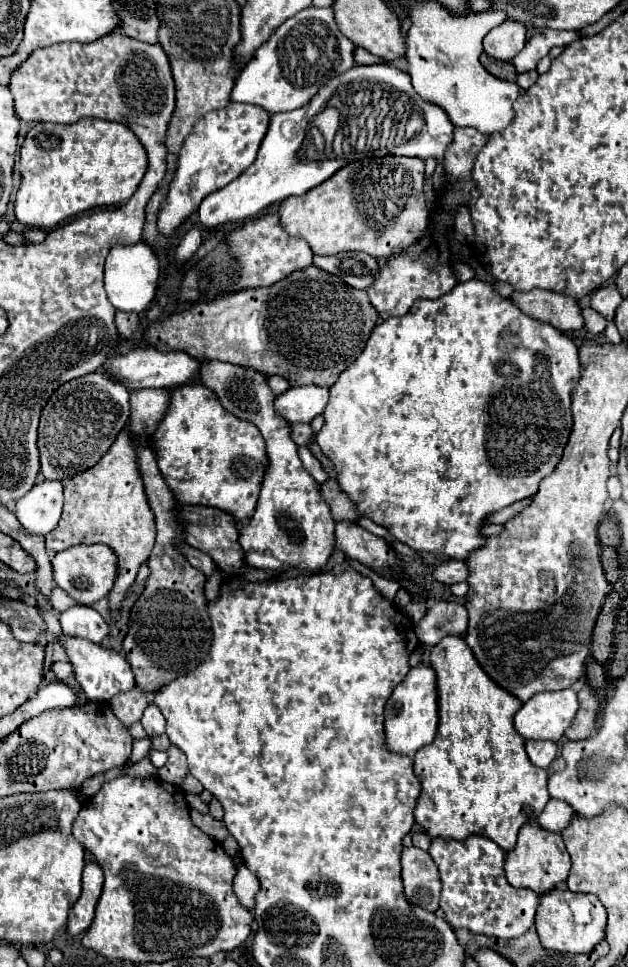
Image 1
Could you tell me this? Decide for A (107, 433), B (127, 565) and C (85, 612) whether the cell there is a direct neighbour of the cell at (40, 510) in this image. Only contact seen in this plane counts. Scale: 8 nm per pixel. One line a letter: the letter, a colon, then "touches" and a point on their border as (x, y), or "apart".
A: touches (54, 479)
B: touches (61, 510)
C: apart

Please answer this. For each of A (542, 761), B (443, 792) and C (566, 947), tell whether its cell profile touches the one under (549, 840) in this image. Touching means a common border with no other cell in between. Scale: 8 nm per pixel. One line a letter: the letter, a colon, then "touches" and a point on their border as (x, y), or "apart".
A: apart
B: touches (517, 835)
C: touches (549, 891)

